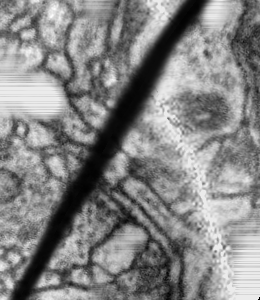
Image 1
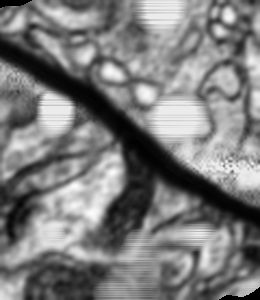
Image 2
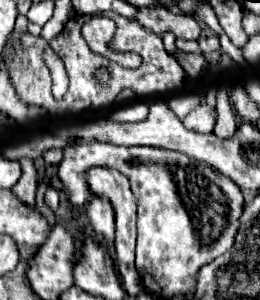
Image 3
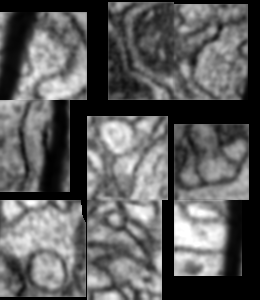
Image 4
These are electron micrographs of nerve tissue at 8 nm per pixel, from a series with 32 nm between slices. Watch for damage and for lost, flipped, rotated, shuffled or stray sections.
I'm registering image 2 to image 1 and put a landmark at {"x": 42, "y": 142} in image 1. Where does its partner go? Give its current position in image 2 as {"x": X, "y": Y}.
{"x": 88, "y": 59}

